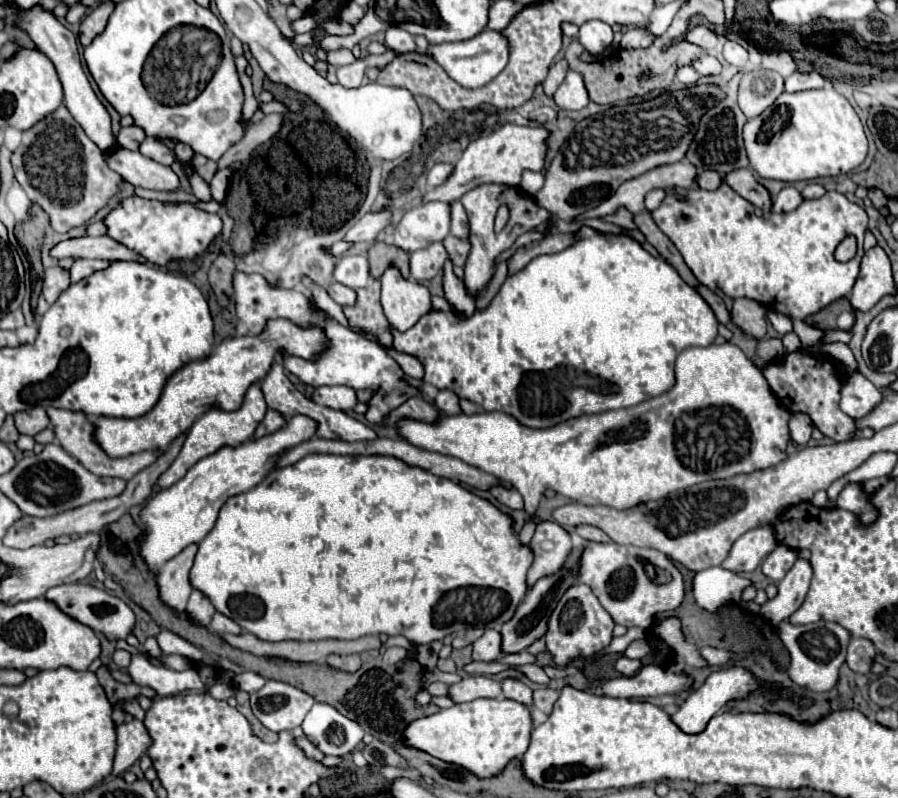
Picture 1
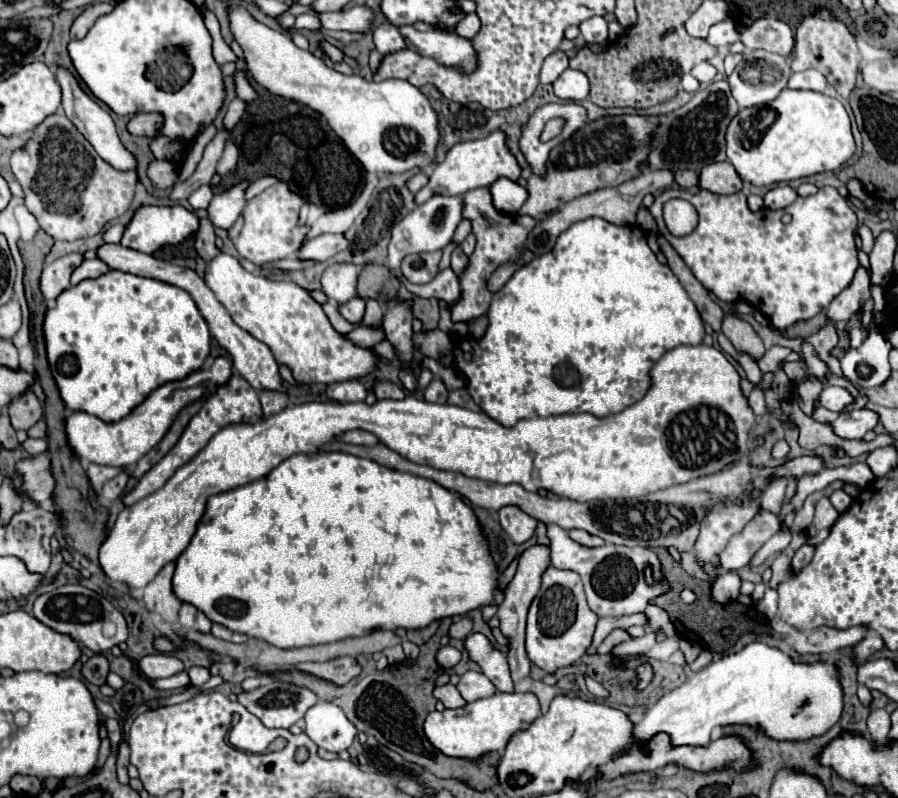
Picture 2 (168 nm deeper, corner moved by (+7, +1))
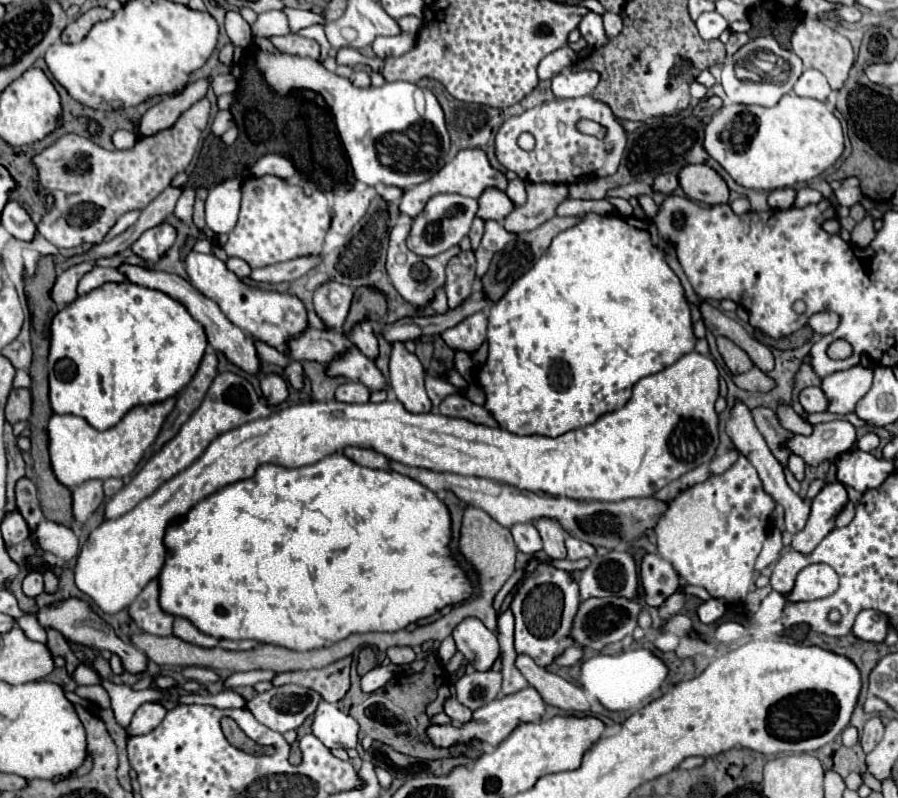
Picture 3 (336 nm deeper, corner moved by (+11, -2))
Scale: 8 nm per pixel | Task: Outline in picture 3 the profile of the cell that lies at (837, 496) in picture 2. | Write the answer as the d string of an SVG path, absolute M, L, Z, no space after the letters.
M826 483L820 493L810 503L810 517L806 527L794 535L792 547L800 553L810 553L822 539L828 535L834 525L836 517L848 503L848 491L842 483Z

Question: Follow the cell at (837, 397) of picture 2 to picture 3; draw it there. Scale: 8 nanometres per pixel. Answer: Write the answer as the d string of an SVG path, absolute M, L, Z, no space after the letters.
M806 387L798 393L798 401L804 407L806 413L820 413L828 407L828 401L824 401L824 393L820 387Z

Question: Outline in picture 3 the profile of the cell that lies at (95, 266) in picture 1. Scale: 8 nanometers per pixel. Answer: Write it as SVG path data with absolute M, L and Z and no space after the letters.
M94 267L90 273L86 273L78 285L78 295L86 295L92 289L102 287L104 283L126 283L128 277L124 273L120 273L118 269L110 269L110 267Z

